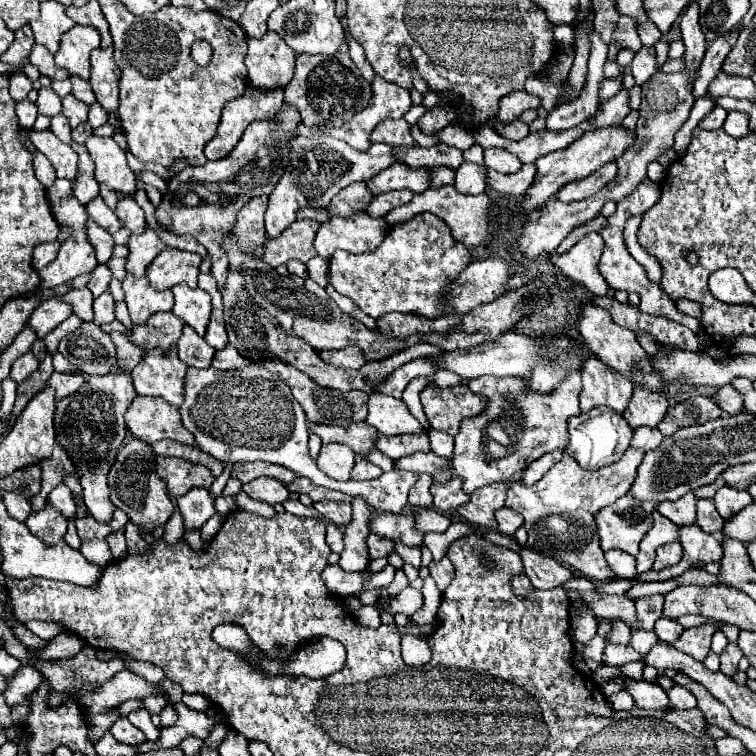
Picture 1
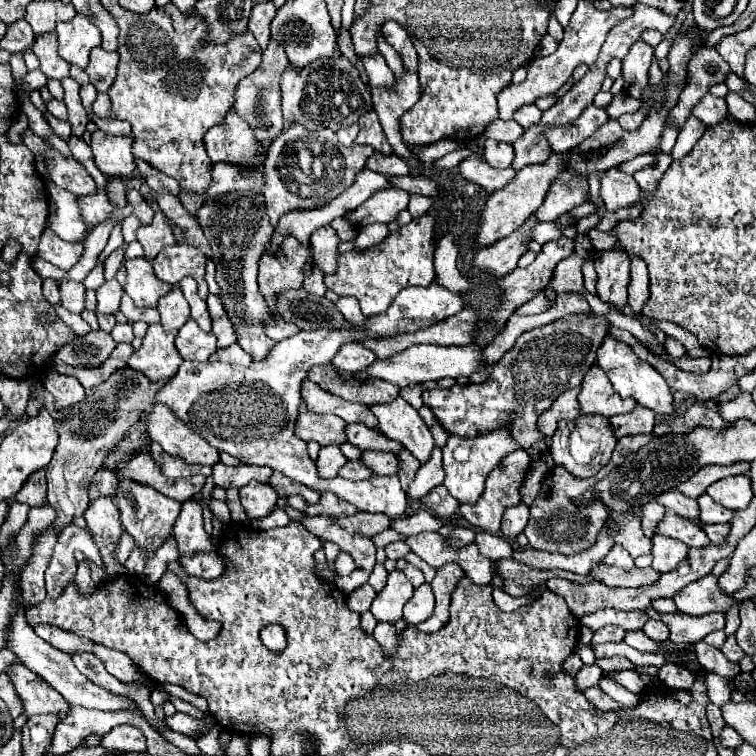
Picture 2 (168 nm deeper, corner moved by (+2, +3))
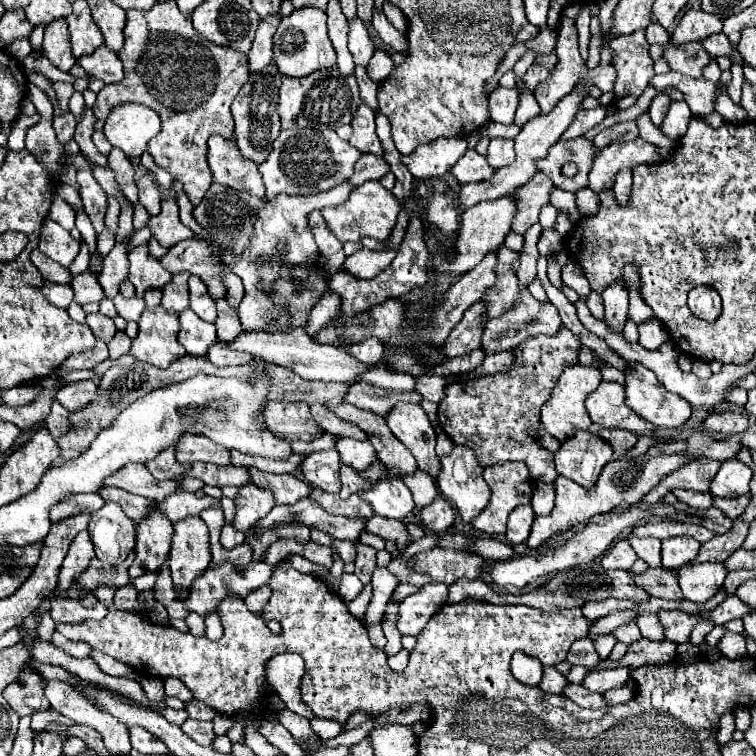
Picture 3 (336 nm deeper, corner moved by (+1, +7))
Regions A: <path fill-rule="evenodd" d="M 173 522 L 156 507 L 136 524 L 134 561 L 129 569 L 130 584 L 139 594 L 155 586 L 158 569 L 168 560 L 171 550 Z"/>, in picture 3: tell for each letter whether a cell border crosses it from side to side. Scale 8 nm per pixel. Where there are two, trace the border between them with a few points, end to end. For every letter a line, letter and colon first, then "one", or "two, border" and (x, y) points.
A: two, border (157, 572), (144, 572), (130, 580)

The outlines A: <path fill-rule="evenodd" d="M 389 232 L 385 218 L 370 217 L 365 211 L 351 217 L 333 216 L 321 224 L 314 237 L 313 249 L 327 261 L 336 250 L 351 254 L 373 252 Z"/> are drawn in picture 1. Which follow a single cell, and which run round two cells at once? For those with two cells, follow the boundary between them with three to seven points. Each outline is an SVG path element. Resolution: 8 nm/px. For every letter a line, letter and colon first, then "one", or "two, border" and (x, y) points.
A: one

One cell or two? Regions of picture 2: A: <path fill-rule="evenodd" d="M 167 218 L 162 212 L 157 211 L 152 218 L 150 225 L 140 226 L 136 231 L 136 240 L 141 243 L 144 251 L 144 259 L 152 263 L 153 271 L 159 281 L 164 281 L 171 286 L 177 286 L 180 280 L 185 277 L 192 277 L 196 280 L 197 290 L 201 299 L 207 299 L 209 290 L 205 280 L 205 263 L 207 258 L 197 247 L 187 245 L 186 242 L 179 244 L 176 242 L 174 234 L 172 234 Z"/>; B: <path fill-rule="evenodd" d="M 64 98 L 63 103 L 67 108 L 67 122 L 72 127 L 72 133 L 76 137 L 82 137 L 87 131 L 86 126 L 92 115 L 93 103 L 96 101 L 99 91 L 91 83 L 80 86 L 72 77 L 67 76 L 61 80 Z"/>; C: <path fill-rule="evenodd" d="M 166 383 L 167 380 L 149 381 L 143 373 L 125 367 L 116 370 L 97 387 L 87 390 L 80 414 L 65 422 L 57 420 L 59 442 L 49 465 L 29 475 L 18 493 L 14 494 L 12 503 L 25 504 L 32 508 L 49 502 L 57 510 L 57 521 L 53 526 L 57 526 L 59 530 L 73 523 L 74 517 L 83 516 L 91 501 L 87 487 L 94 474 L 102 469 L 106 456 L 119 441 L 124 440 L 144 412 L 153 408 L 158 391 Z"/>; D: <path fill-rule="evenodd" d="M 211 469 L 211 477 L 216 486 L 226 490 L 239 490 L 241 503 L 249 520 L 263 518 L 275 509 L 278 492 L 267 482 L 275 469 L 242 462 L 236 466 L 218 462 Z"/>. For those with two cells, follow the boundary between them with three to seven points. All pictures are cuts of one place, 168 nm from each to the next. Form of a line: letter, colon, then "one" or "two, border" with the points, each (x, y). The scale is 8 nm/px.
A: two, border (176, 243), (164, 246), (152, 261)
B: two, border (81, 86), (78, 94), (81, 105), (87, 115)
C: two, border (45, 468), (46, 485), (47, 501)
D: two, border (267, 482), (252, 479), (238, 489)

